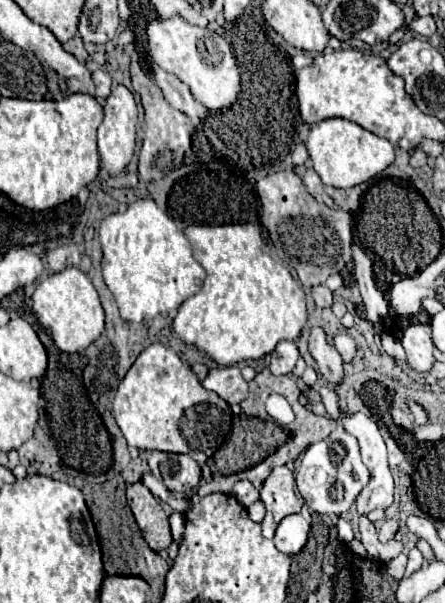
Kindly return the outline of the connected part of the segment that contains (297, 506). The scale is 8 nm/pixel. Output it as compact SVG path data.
M275 466L261 488L261 502L265 504L265 518L261 522L263 536L273 538L279 522L301 510L303 500L295 494L295 478L287 466Z

